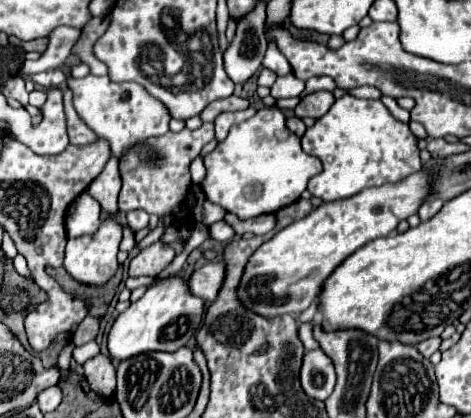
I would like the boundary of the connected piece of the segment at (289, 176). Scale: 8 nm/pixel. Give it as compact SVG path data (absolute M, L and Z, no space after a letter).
M263 107L255 113L255 117L231 127L229 137L205 157L205 169L207 169L207 177L203 181L205 197L221 205L227 213L233 213L239 219L249 219L263 213L275 213L281 207L295 203L301 197L301 193L307 189L309 179L321 171L321 161L317 157L307 155L301 149L301 141L295 133L287 129L285 115L281 109Z

